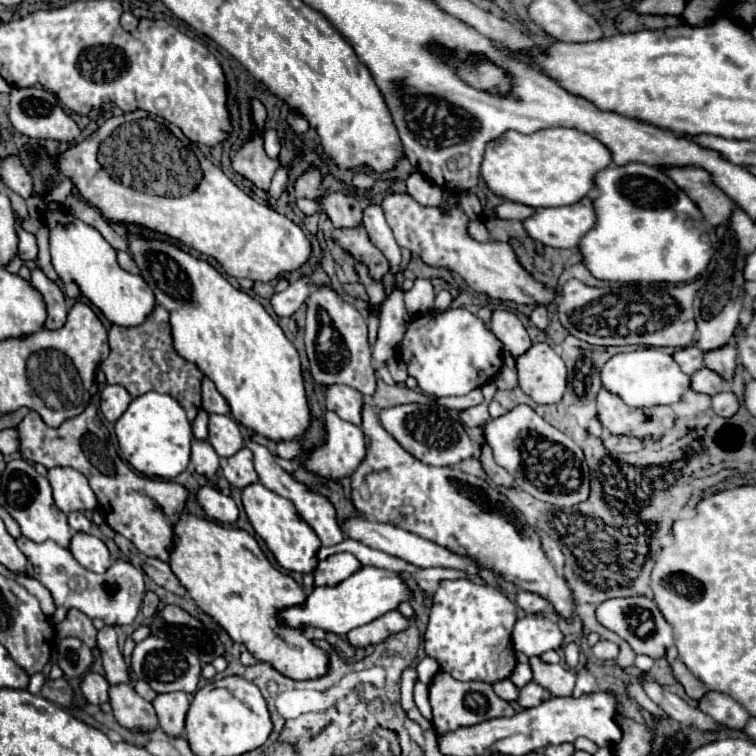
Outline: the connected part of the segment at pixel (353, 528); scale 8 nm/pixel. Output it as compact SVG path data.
M348 518L342 526L342 530L346 532L348 538L352 540L358 540L370 548L376 548L376 550L382 550L386 554L392 554L392 556L398 556L410 564L416 564L416 566L422 566L422 568L430 568L430 566L442 566L442 568L460 568L460 570L466 570L470 574L476 574L478 572L478 566L476 562L472 562L470 558L464 558L464 556L458 556L458 554L452 554L448 552L446 548L426 540L426 538L420 538L420 536L414 536L412 532L406 532L402 528L396 528L392 524L380 524L380 522L374 522L374 520L358 520L358 518Z

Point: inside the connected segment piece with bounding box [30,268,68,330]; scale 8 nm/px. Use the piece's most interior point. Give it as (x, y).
(55, 300)

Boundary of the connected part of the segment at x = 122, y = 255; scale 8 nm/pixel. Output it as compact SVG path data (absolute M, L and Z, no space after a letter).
M118 252L118 264L120 264L126 272L130 272L130 274L140 274L136 262L132 260L132 256L130 256L128 252Z

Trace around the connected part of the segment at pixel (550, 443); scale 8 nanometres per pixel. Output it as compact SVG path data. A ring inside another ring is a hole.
M520 404L498 418L490 418L482 426L482 432L486 444L494 452L494 460L508 470L524 492L532 494L534 498L562 508L578 504L590 494L590 472L582 450L574 444L574 440L540 418L530 406Z

